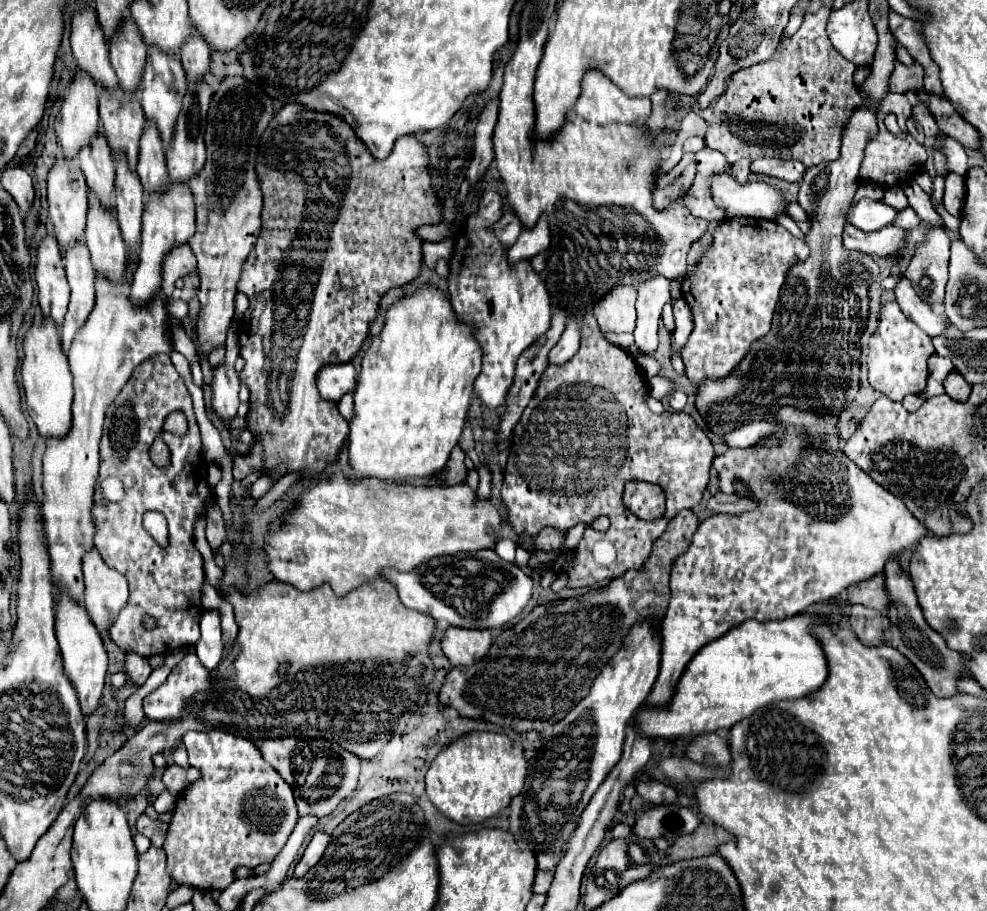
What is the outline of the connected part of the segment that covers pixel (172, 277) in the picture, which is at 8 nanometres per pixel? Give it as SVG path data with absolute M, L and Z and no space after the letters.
M181 245L177 249L173 249L167 257L165 257L165 269L163 269L163 279L165 279L165 289L167 289L167 297L173 293L173 285L179 277L187 277L191 271L197 269L197 259L193 255L193 251L189 249L189 245Z

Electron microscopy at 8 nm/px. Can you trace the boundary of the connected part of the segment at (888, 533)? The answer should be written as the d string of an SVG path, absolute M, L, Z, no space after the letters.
M783 407L773 417L783 421L787 429L761 439L751 449L733 449L715 457L719 471L719 489L733 491L733 477L741 477L747 485L745 497L755 497L759 507L741 515L713 515L699 525L689 551L675 559L671 569L671 601L661 625L661 671L643 707L665 707L677 689L689 661L707 643L719 639L729 629L747 619L773 621L787 619L809 605L831 601L853 583L869 581L885 571L891 557L901 557L907 549L919 545L929 529L905 509L905 503L877 485L865 471L849 461L839 445L839 431L829 423L829 415L803 413Z

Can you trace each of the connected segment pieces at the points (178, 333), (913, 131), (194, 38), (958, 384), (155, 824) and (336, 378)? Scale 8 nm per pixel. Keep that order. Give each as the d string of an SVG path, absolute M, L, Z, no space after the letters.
M177 327L171 331L171 341L173 341L173 347L175 351L179 351L181 355L187 357L189 365L191 365L191 375L193 375L193 381L195 385L203 385L203 375L201 375L201 365L199 365L199 355L197 355L197 349L195 349L195 343L187 337L185 329L183 327Z
M909 117L909 121L907 121L907 133L910 134L919 143L925 143L925 133L923 128L918 121L913 119L913 117Z
M195 31L181 49L181 63L189 83L203 81L211 73L211 49Z
M953 371L945 381L945 391L955 401L967 401L969 393L971 393L971 385L957 371Z
M141 815L139 819L137 819L137 831L141 833L141 835L145 835L145 837L153 837L155 833L167 833L167 825L163 823L163 821L153 821L153 819L149 819L147 815Z
M353 363L329 365L321 369L321 373L317 375L319 393L331 401L339 401L345 393L351 393L355 385L357 385L357 371Z

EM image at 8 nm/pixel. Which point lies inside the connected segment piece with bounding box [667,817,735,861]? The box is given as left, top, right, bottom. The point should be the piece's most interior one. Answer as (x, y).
(708, 837)

